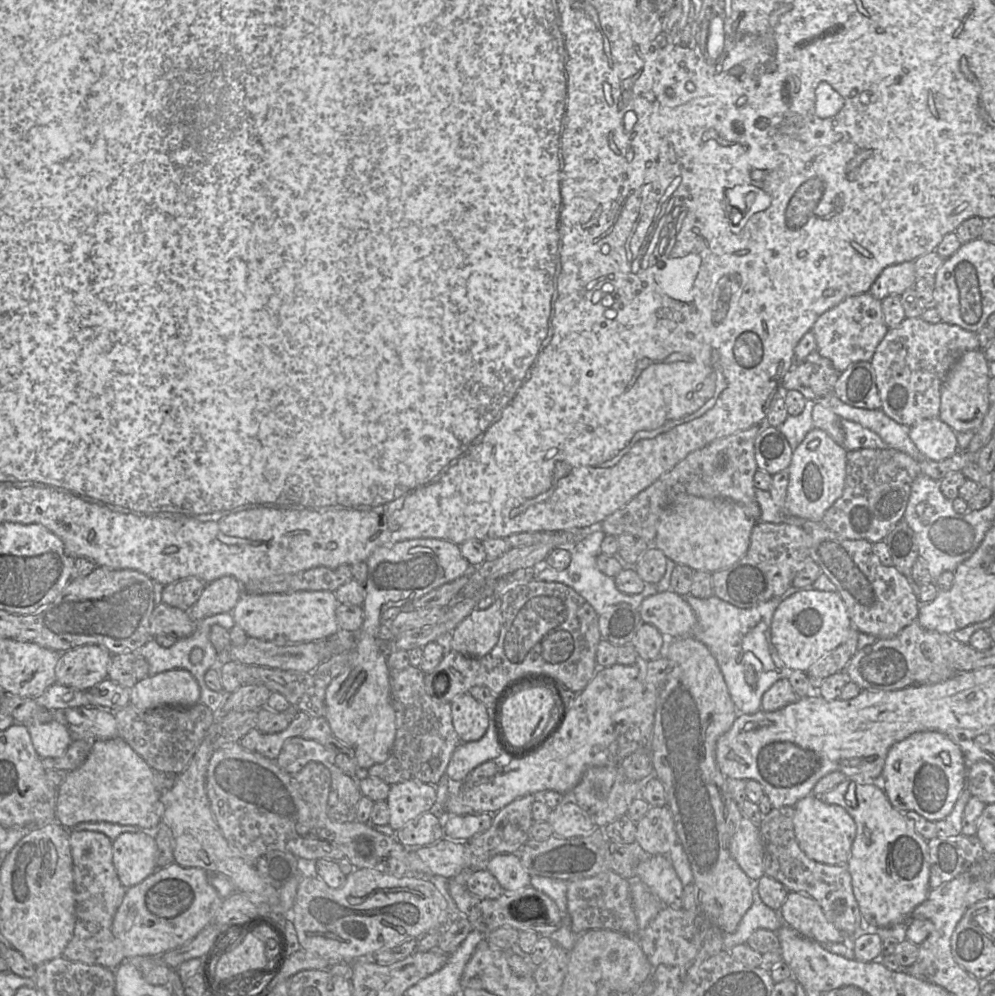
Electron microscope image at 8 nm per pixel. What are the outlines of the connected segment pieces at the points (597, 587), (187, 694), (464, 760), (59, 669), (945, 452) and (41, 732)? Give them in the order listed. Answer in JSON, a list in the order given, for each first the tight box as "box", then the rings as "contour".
[{"box":[533,530,658,615],"contour":[[[599,530],[573,544],[569,547],[571,561],[566,569],[557,570],[543,565],[534,572],[533,580],[558,582],[571,587],[593,607],[598,615],[602,614],[608,607],[619,603],[626,603],[638,609],[645,598],[658,593],[657,585],[645,583],[644,589],[639,594],[628,595],[620,592],[616,587],[614,579],[603,574],[597,567],[596,559],[601,553],[600,544],[605,536],[606,534]]]},{"box":[130,669,200,710],"contour":[[[185,669],[148,676],[131,689],[130,704],[140,710],[157,707],[192,706],[200,703],[200,687]]]},{"box":[446,710,501,782],"contour":[[[490,710],[489,726],[483,737],[477,741],[460,743],[452,754],[446,775],[454,782],[464,782],[469,773],[487,761],[499,762],[501,752],[493,730]]]},{"box":[56,645,112,690],"contour":[[[97,645],[65,651],[56,665],[56,683],[78,690],[90,690],[108,678],[112,656]]]},{"box":[909,417,959,461],"contour":[[[934,417],[911,426],[909,435],[924,458],[941,461],[959,451],[957,433],[939,417]]]},{"box":[25,720,72,758],"contour":[[[55,720],[47,723],[25,723],[32,745],[41,758],[61,757],[72,742],[68,725]]]}]

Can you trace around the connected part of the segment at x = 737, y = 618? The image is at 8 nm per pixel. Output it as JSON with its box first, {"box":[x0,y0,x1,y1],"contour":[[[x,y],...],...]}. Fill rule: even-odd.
{"box":[684,587,798,715],"contour":[[[791,587],[784,595],[750,608],[737,607],[714,594],[709,598],[684,596],[696,617],[691,635],[704,643],[717,660],[738,715],[761,710],[764,693],[778,680],[788,678],[792,671],[782,662],[772,644],[771,623],[781,601],[798,590]]]}

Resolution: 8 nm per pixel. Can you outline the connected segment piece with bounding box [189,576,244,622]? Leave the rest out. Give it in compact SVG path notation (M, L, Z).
M220 577L206 584L189 614L193 620L199 622L216 614L231 613L243 593L243 586L235 577Z

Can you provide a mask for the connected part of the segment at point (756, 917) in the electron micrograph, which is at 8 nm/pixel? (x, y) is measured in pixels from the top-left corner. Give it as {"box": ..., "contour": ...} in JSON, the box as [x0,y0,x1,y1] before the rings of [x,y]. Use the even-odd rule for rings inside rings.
{"box":[724,881,783,949],"contour":[[[753,881],[753,903],[741,919],[735,932],[724,935],[724,949],[744,944],[753,932],[759,929],[777,932],[783,925],[779,912],[767,907],[756,891],[756,882]]]}

